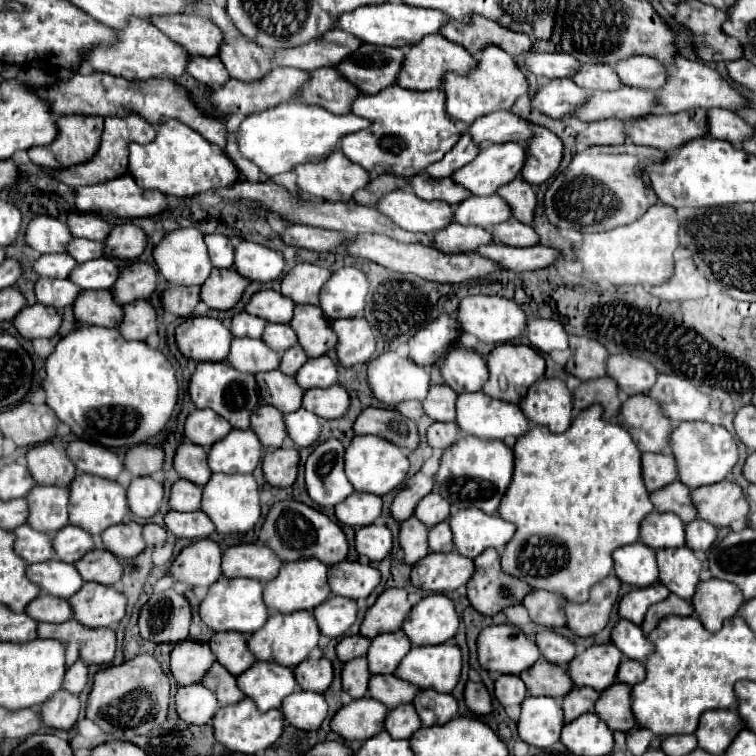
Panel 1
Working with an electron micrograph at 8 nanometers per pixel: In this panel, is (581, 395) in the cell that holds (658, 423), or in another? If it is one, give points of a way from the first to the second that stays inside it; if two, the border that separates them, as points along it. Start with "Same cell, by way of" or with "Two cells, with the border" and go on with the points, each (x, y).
Two cells, with the border (615, 422), (617, 415), (621, 410), (623, 399)

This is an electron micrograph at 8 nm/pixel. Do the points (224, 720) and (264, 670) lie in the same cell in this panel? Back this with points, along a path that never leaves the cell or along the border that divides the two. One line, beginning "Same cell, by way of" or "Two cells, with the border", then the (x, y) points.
Two cells, with the border (245, 697), (248, 697), (249, 699), (252, 699), (255, 702), (258, 712), (266, 713), (267, 711), (273, 709), (280, 709)

